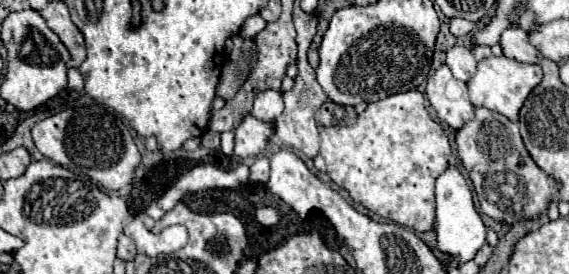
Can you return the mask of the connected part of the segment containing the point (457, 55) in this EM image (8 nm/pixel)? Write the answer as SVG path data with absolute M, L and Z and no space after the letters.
M456 44L456 46L452 46L452 48L448 50L448 54L446 54L446 66L452 70L452 74L454 74L458 80L468 82L468 80L472 78L472 74L476 72L478 62L476 62L474 54L472 54L466 46Z

